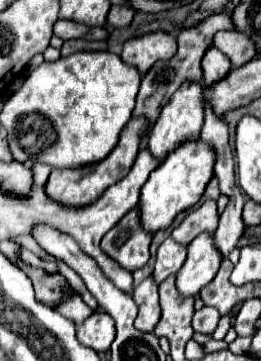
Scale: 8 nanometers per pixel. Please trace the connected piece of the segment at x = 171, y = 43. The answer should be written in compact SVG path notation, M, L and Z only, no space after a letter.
M157 30L157 32L147 32L139 38L127 40L123 44L121 60L125 64L137 66L139 72L147 72L157 60L169 60L177 52L177 40L173 34Z

